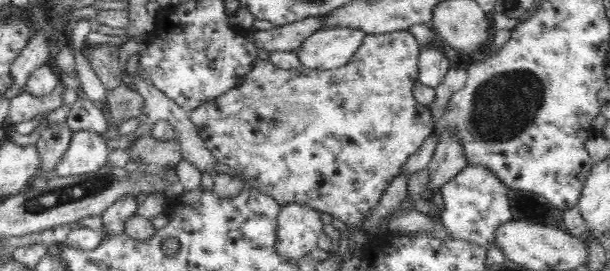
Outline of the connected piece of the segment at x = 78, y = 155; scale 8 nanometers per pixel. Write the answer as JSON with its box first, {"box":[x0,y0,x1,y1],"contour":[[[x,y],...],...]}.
{"box":[56,131,108,176],"contour":[[[76,131],[71,137],[67,152],[59,161],[56,173],[58,176],[75,176],[95,172],[106,165],[108,151],[106,143],[96,132]]]}

